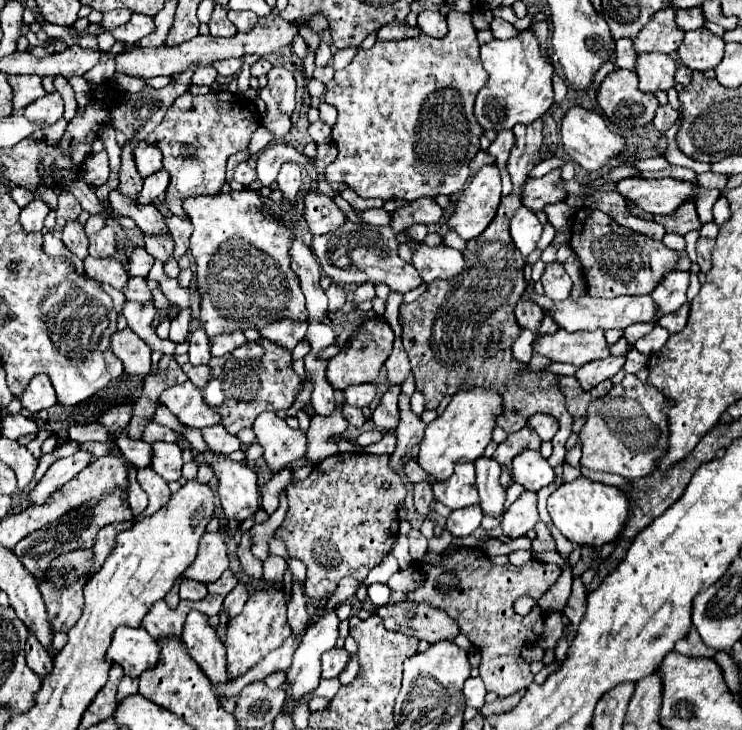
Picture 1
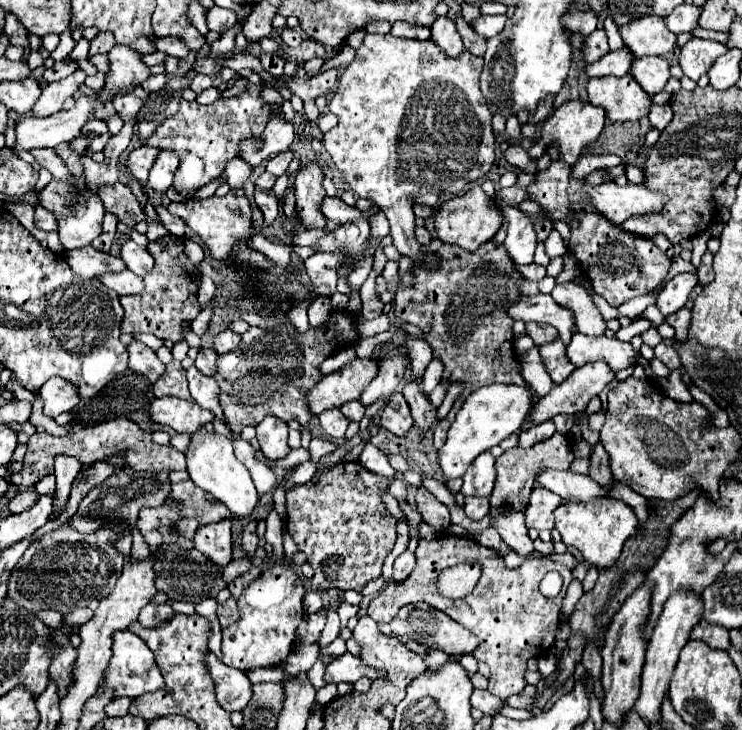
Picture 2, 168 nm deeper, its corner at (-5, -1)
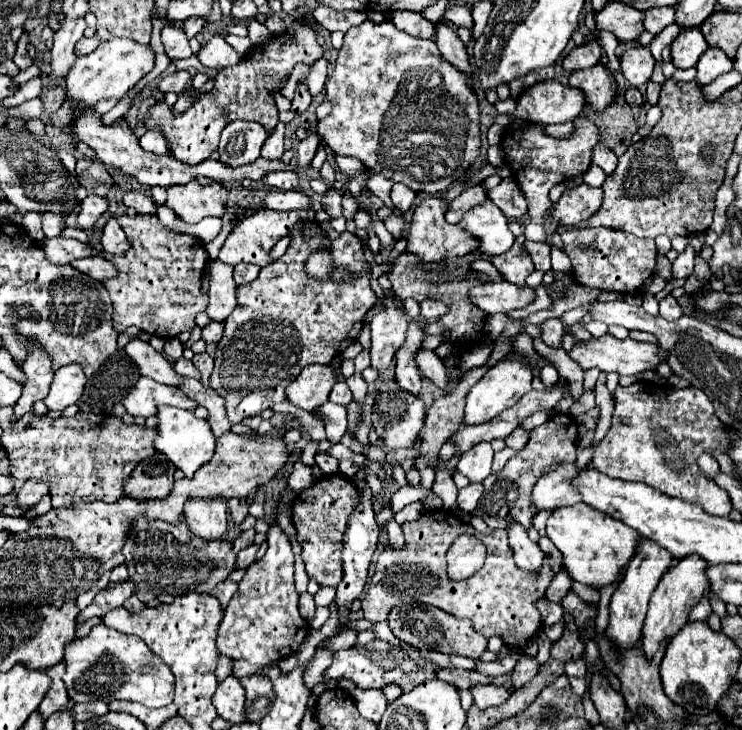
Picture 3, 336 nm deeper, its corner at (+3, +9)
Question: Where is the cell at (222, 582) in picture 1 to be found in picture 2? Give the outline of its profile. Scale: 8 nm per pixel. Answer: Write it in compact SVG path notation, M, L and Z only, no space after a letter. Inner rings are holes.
M243 558L243 560L233 560L233 562L231 562L231 564L223 570L223 580L225 580L227 584L231 584L237 576L245 574L249 568L251 568L249 558Z

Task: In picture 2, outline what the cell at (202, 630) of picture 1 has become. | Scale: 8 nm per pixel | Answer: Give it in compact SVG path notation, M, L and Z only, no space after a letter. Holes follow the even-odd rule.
M205 652L205 666L215 682L217 702L227 710L243 710L251 698L251 682L245 672L225 666L215 654Z

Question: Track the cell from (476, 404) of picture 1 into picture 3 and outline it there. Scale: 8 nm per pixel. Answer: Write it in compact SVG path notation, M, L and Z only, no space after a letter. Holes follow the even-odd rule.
M507 358L497 362L493 368L487 370L487 374L471 388L467 394L467 406L465 406L465 424L483 424L493 420L503 410L511 408L523 394L531 390L533 380L533 366L527 360L521 358Z

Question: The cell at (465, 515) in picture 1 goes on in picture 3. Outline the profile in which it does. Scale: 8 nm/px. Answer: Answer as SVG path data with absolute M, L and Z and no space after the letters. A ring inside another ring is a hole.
M469 484L469 486L461 488L459 490L459 498L457 498L459 510L471 514L477 508L477 502L481 498L481 492L483 492L483 486L481 484Z

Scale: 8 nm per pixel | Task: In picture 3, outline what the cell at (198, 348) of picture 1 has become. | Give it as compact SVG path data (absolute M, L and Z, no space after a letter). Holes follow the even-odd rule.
M207 352L195 354L193 364L195 364L195 366L199 368L199 372L201 372L201 382L203 382L203 386L207 386L209 376L211 376L211 372L213 372L213 358L211 358Z

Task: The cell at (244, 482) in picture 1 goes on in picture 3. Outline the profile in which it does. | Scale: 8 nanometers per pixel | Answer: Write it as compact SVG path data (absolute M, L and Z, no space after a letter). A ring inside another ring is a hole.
M161 406L157 408L157 438L153 440L153 448L161 454L165 454L187 478L193 478L193 474L213 458L215 452L215 436L207 424L207 420L199 420L189 410Z

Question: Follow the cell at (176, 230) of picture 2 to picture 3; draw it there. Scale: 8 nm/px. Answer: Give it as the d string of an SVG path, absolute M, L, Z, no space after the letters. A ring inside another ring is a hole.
M125 192L123 204L127 208L135 208L141 214L155 214L155 202L143 192Z

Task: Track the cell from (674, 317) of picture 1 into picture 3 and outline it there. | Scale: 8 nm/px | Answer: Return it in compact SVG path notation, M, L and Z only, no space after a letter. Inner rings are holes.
M669 294L669 296L665 296L665 298L659 302L659 314L661 314L665 320L677 320L677 318L683 314L683 308L681 308L679 302Z

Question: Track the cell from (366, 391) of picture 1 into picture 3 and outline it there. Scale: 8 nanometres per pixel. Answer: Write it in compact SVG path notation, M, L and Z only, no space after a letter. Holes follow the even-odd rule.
M387 306L371 322L371 366L385 372L401 344L405 342L407 316L399 306Z

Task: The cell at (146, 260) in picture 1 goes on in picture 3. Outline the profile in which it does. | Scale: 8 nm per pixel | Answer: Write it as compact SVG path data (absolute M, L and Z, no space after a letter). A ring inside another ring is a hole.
M111 218L105 226L103 226L103 234L101 234L101 246L105 252L111 254L123 254L131 248L125 232L121 230L121 226L117 224L115 218Z

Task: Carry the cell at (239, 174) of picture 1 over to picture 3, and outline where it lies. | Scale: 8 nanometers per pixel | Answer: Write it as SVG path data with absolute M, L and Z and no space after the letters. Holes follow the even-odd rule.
M273 172L267 174L263 178L263 182L269 188L277 188L277 190L295 190L299 186L299 176L297 172Z

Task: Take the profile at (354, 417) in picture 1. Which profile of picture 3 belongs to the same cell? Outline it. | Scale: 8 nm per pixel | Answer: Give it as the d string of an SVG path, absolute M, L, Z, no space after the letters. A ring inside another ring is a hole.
M339 380L339 382L333 386L331 394L329 394L329 400L331 400L331 402L343 404L343 406L347 406L347 404L351 402L351 398L353 398L353 394L351 394L349 386L345 384L345 380Z

